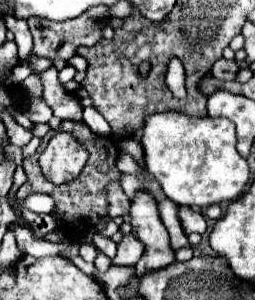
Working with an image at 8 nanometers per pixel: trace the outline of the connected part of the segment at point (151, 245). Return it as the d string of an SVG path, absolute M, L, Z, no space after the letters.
M136 193L130 209L132 233L138 241L144 243L144 255L136 265L136 277L142 279L146 273L168 267L176 261L176 255L170 247L168 231L164 229L154 199L148 193Z

